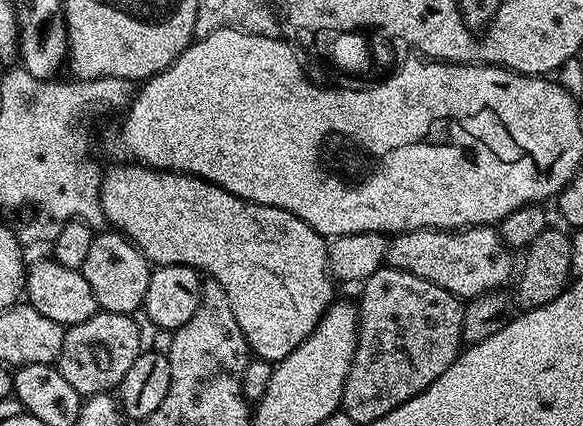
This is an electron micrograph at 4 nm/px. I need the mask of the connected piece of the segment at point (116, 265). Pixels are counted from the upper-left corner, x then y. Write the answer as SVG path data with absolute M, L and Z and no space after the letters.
M108 228L93 237L82 273L86 276L86 284L94 288L96 305L101 311L135 315L143 307L152 270L148 259L132 243L132 239L115 229Z

